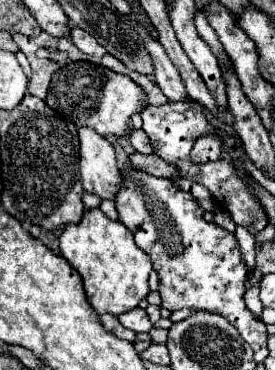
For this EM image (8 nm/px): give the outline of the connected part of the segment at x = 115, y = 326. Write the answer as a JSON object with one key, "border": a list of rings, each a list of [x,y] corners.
{"border":[[[104,314],[104,316],[100,316],[100,322],[102,322],[102,326],[104,326],[108,332],[112,332],[114,336],[134,342],[136,332],[130,332],[128,328],[124,328],[124,326],[122,326],[122,324],[116,320],[116,316],[112,316],[112,314]]]}

